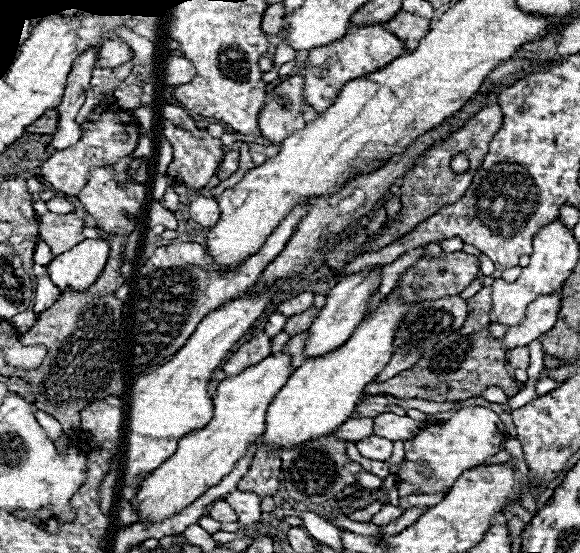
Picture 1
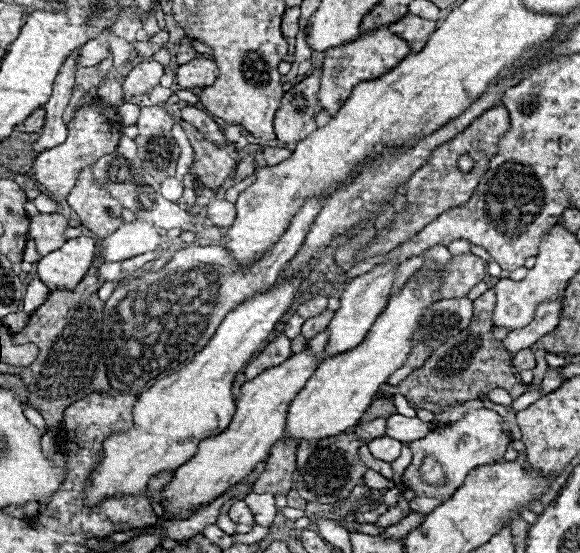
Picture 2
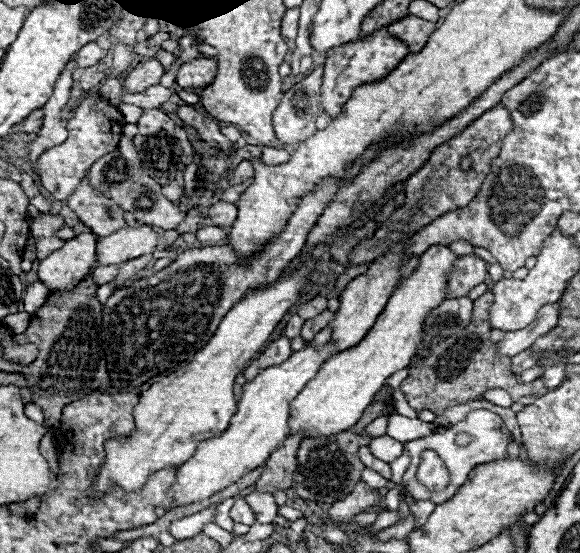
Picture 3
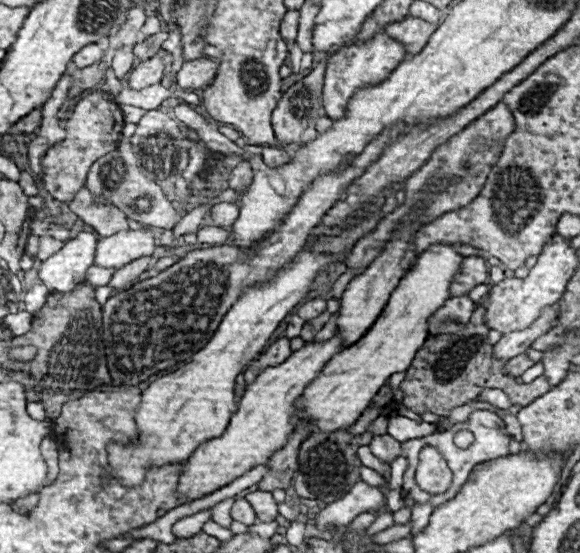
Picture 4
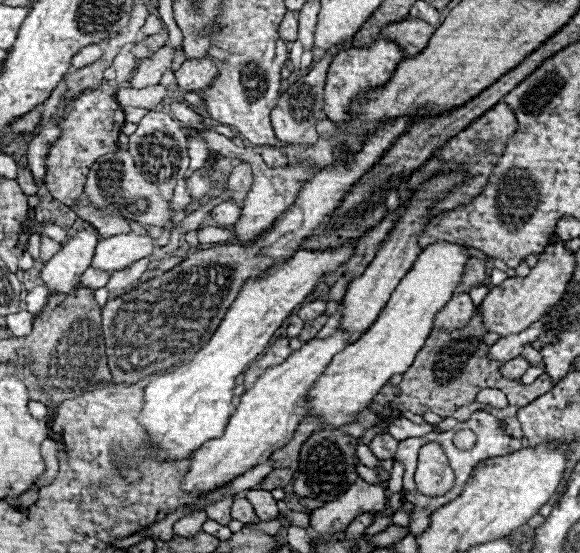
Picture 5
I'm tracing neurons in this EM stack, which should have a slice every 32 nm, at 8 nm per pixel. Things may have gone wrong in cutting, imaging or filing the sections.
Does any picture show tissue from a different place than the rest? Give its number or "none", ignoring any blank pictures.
none

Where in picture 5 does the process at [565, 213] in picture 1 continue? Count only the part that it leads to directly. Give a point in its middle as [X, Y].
[568, 229]

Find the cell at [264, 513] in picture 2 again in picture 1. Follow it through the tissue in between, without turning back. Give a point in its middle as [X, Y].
[247, 505]

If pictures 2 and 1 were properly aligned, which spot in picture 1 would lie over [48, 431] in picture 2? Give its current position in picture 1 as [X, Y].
[61, 432]

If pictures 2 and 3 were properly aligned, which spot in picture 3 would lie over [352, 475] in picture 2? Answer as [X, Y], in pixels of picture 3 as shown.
[352, 475]

